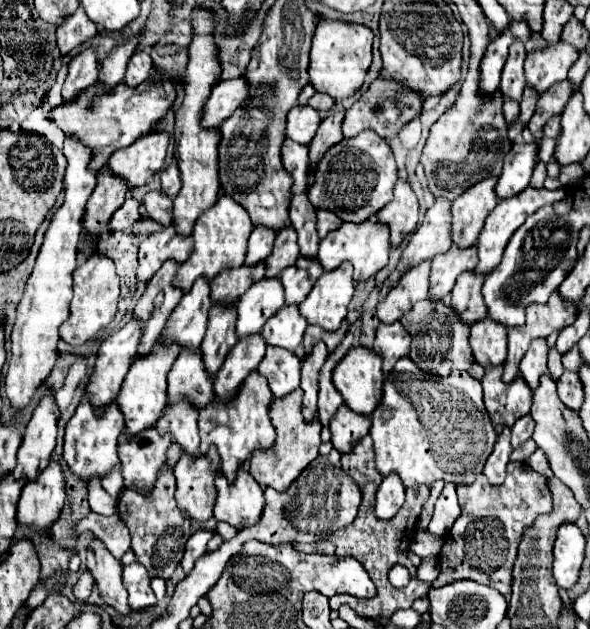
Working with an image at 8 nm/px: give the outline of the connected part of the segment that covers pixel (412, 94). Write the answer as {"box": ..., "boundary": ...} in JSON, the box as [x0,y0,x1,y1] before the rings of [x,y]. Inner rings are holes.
{"box":[343,78,423,138],"boundary":[[[375,78],[369,86],[369,90],[345,112],[343,120],[343,136],[351,138],[357,136],[361,130],[373,130],[381,138],[393,138],[401,132],[401,128],[411,122],[413,118],[421,116],[423,112],[423,98],[421,92],[409,90],[409,86],[401,86],[401,82],[393,82],[391,78]]]}

